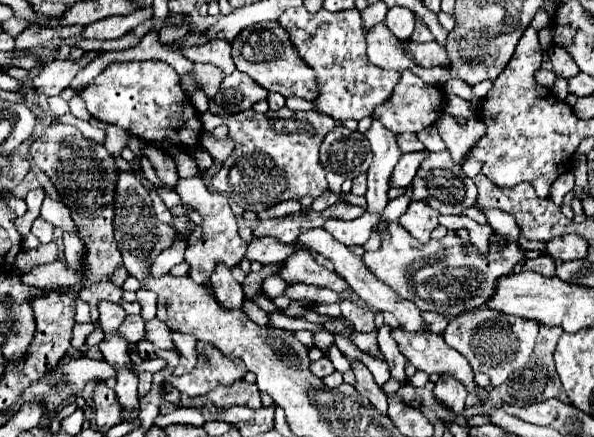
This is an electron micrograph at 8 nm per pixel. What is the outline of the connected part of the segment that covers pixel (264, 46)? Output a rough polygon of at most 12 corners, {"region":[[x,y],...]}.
{"region":[[257,23],[231,41],[237,71],[313,101],[317,83],[287,31]]}

